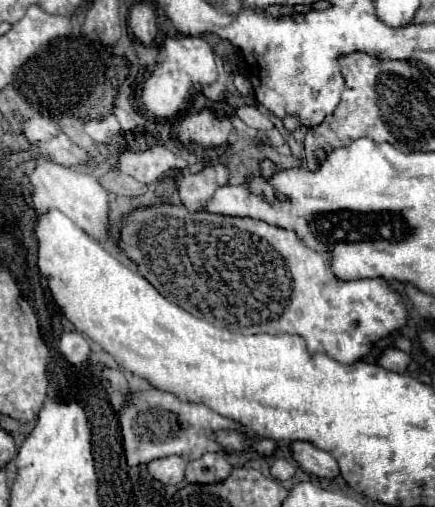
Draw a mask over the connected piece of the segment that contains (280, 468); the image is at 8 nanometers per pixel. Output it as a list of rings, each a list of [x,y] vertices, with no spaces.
[[[275,460],[275,464],[271,466],[271,476],[275,480],[289,480],[289,478],[293,478],[293,474],[295,474],[295,468],[285,460]]]

